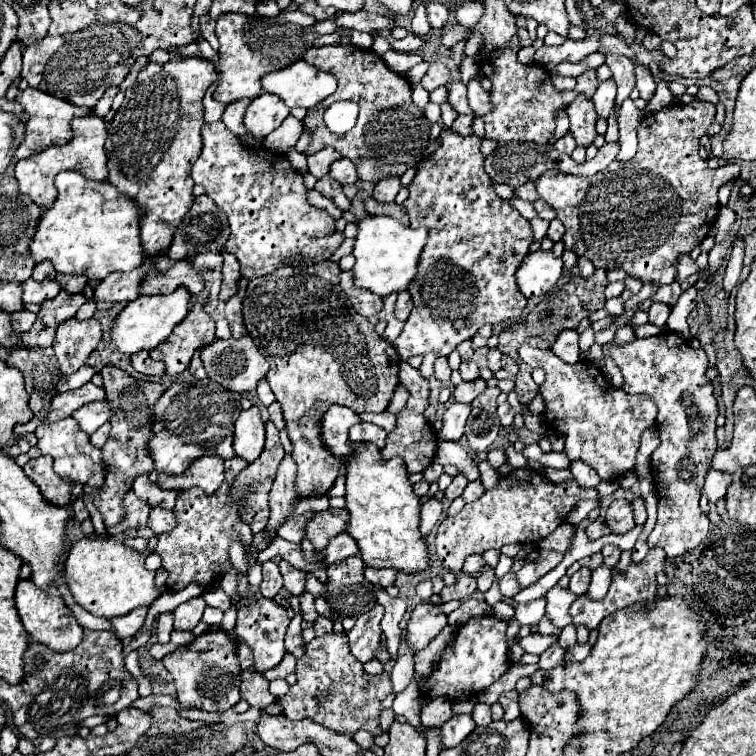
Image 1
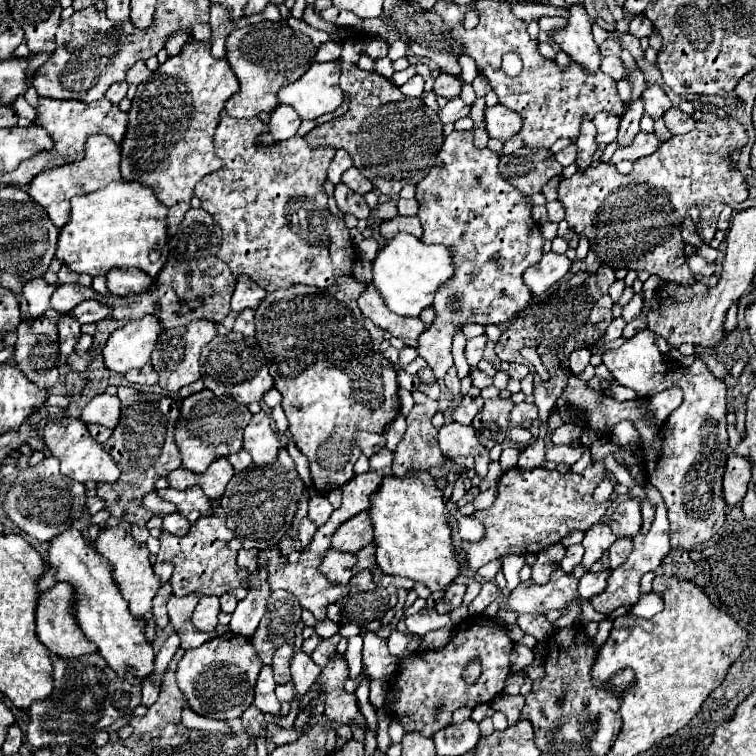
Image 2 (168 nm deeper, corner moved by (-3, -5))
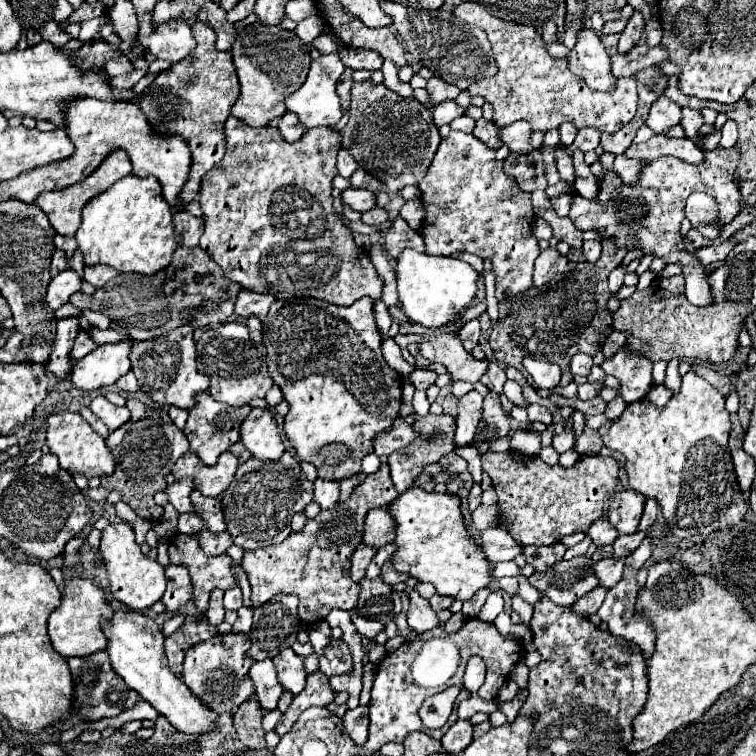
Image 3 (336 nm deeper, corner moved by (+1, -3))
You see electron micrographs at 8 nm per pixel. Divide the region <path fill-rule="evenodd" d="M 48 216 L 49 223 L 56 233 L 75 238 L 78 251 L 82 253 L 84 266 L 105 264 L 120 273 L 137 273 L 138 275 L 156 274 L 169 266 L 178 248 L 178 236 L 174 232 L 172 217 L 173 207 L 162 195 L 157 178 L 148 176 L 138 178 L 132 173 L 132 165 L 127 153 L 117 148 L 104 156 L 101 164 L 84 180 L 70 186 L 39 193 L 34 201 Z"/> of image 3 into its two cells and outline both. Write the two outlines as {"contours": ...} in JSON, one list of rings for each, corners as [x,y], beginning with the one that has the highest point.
{"contours":[[[[120,148],[113,149],[113,151],[109,151],[109,155],[104,156],[101,164],[94,168],[93,172],[84,180],[64,188],[41,192],[39,196],[36,196],[34,203],[48,216],[49,223],[56,230],[56,233],[73,237],[81,224],[81,209],[89,202],[89,199],[97,196],[104,189],[110,188],[112,184],[125,178],[125,176],[129,176],[129,174],[132,174],[132,165],[127,153]]],[[[133,173],[121,178],[110,188],[90,198],[81,209],[81,224],[74,238],[78,251],[82,253],[83,265],[105,264],[117,269],[120,273],[137,273],[146,276],[163,270],[169,266],[178,248],[178,236],[174,232],[172,223],[174,211],[163,198],[162,188],[157,178],[153,176],[138,178]]]]}

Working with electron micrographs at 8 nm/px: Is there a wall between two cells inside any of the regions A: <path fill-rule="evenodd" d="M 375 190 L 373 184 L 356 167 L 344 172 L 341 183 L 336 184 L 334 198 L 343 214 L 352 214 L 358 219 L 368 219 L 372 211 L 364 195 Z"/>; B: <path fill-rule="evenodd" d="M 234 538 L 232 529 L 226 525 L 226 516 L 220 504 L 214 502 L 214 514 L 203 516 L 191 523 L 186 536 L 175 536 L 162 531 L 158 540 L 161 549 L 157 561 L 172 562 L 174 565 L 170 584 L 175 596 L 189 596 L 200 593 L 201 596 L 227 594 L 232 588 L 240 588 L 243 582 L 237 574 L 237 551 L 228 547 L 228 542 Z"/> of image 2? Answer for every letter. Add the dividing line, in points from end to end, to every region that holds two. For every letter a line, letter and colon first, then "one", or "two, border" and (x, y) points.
A: two, border (341, 183), (344, 183), (358, 193), (364, 194)
B: one

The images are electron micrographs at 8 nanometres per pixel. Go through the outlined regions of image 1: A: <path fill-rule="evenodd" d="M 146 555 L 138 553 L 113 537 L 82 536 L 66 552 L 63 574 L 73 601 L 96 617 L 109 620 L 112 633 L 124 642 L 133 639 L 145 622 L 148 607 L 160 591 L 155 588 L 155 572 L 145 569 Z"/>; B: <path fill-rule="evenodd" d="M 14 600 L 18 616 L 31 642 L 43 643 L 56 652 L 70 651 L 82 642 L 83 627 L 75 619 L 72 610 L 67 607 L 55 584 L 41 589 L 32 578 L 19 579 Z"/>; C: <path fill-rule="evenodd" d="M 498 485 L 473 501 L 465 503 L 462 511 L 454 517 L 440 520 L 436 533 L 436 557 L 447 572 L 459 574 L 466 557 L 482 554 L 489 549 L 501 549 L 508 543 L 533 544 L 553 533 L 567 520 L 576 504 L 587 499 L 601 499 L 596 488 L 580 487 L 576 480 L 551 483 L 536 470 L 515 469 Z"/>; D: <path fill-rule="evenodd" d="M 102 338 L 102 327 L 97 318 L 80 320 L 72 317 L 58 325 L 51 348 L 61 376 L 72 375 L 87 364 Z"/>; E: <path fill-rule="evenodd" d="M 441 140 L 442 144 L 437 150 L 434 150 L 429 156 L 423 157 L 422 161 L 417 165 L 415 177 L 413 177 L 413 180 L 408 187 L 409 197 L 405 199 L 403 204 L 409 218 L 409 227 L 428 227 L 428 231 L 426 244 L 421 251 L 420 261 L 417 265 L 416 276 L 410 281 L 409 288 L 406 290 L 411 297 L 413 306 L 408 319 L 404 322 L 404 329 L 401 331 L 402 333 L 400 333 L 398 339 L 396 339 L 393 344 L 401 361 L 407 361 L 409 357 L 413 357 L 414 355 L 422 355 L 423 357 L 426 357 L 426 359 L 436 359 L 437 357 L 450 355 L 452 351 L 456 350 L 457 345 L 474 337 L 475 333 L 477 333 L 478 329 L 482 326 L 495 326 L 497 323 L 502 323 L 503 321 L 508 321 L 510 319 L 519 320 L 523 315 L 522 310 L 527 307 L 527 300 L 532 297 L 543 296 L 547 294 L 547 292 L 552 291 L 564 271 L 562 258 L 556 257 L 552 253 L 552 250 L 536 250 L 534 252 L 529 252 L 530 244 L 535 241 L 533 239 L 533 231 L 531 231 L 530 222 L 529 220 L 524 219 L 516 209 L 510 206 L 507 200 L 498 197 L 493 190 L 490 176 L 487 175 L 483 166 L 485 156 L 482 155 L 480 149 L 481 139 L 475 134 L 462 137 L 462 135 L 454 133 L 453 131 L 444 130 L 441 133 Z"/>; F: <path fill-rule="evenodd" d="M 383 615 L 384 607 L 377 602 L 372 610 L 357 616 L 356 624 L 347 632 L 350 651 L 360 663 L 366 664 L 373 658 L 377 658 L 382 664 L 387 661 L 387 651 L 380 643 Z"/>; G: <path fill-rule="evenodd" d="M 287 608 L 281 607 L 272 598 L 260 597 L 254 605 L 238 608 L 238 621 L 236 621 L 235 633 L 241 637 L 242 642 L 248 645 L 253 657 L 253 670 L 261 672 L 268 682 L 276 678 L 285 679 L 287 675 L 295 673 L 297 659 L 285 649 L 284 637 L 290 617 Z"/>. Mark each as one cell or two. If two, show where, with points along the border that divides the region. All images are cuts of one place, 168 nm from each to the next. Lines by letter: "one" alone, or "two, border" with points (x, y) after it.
A: two, border (148, 606), (138, 606), (125, 614), (113, 616), (109, 620)
B: one
C: one
D: one
E: two, border (528, 251), (521, 259), (514, 273), (515, 285), (527, 299)
F: one
G: two, border (287, 652), (274, 666), (261, 672)

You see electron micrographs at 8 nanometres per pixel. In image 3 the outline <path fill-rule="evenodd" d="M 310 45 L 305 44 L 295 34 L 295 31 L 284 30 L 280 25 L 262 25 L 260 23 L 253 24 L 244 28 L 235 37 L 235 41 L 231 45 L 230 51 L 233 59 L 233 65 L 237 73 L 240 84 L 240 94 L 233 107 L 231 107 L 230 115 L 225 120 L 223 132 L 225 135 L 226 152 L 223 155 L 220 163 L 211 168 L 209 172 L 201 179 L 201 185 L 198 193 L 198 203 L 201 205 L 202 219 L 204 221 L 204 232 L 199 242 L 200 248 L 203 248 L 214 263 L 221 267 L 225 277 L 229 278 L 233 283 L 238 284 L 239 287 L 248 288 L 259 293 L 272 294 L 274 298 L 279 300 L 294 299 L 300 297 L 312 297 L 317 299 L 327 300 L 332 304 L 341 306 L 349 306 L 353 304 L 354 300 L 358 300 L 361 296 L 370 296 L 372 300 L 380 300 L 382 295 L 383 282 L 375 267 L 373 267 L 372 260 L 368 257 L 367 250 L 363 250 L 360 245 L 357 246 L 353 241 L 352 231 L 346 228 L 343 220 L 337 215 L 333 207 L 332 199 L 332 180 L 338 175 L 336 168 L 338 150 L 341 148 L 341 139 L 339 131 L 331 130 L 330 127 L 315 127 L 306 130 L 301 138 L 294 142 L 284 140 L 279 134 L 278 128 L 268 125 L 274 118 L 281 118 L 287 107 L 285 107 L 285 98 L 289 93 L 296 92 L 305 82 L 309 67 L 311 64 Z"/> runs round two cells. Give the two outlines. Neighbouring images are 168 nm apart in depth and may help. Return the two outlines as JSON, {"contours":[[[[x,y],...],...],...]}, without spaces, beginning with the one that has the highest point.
{"contours":[[[[257,23],[240,31],[230,48],[233,65],[240,84],[240,94],[233,107],[231,107],[230,115],[251,127],[266,126],[274,118],[281,118],[287,111],[285,98],[289,93],[296,92],[302,86],[307,73],[309,73],[312,61],[310,47],[295,34],[295,31],[284,30],[280,25]]],[[[229,115],[225,120],[223,132],[225,135],[226,152],[220,163],[211,168],[209,172],[201,179],[201,185],[198,193],[198,203],[201,205],[202,219],[204,221],[204,232],[199,242],[200,248],[203,248],[214,263],[221,267],[225,277],[229,278],[239,287],[248,288],[259,293],[272,294],[274,298],[279,300],[294,299],[300,297],[312,297],[327,300],[332,304],[341,306],[349,306],[354,300],[358,300],[361,296],[370,296],[372,300],[380,300],[382,295],[383,282],[372,260],[368,257],[367,250],[363,250],[360,245],[357,246],[353,241],[352,231],[346,228],[343,220],[337,215],[333,207],[332,199],[332,180],[338,175],[336,168],[338,150],[341,148],[341,139],[339,131],[331,130],[330,127],[315,127],[306,130],[301,138],[294,142],[284,140],[279,134],[278,128],[269,125],[260,127],[251,127],[245,122],[238,120],[235,116]]]]}

